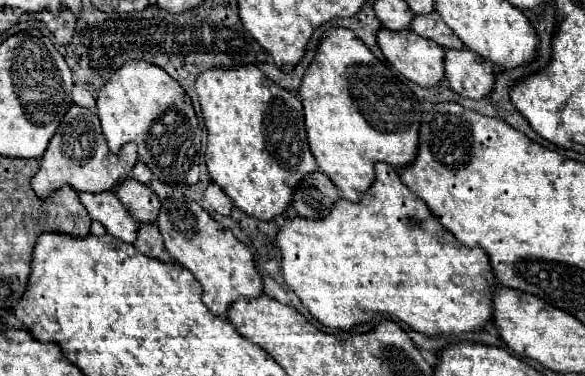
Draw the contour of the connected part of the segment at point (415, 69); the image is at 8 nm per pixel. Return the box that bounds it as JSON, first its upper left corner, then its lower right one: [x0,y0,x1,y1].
[377,28,445,88]

